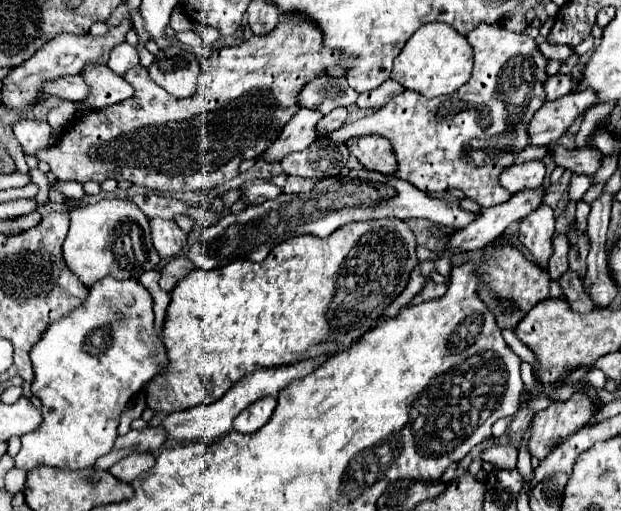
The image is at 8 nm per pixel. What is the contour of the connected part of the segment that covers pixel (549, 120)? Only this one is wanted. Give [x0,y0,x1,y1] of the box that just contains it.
[529,90,595,146]

